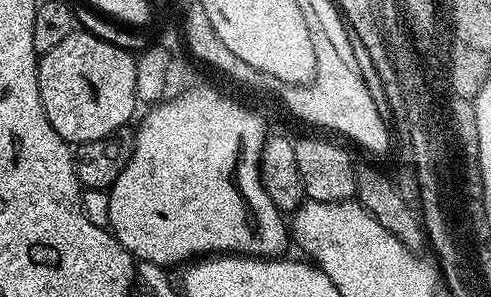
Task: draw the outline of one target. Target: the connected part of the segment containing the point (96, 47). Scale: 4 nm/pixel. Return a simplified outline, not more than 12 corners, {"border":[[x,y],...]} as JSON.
{"border":[[83,29],[38,60],[67,144],[128,126],[136,56]]}

